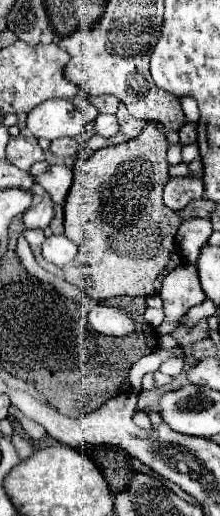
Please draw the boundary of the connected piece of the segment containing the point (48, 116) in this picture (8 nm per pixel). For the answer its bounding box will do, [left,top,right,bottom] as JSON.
[27,98,93,138]

